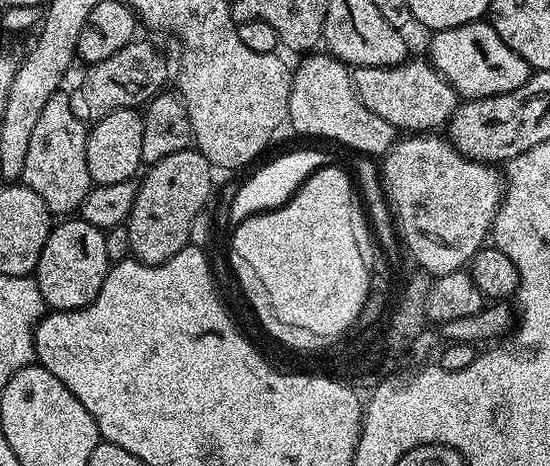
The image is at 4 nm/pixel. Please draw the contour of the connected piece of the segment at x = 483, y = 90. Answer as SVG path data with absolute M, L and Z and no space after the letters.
M477 21L458 25L454 29L442 29L431 36L432 44L428 51L430 62L436 72L454 88L457 96L465 100L481 99L498 93L510 93L518 85L526 85L530 74L528 62L492 28L491 22Z

